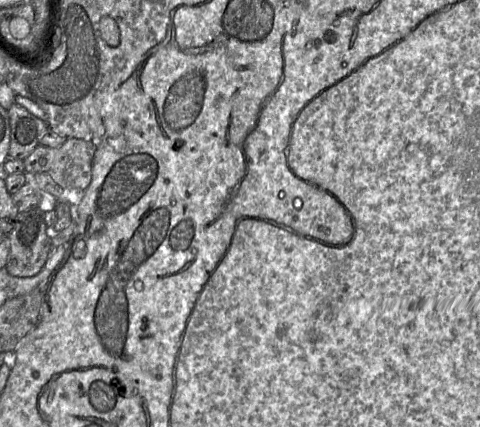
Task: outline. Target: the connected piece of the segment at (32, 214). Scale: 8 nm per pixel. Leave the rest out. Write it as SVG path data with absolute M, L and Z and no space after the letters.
M38 207L19 213L14 228L6 236L10 250L6 263L6 271L14 277L33 277L44 267L51 254L50 238L52 231L46 225L44 212Z

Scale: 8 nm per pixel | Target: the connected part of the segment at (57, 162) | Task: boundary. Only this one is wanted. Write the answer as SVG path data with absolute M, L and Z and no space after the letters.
M67 138L57 148L38 145L23 160L24 173L48 173L63 189L86 190L92 179L95 151L91 141L77 138Z

